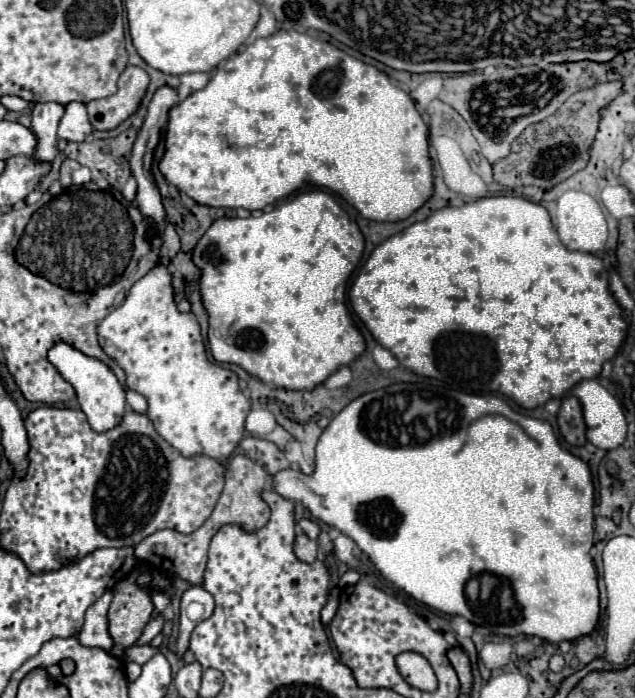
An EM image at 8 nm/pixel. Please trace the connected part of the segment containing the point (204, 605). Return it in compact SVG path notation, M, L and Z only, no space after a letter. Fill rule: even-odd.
M189 587L183 593L181 599L181 619L179 619L179 639L177 639L177 657L183 659L183 653L189 649L189 635L195 629L195 625L203 619L211 617L211 611L215 611L215 601L211 599L211 593L203 587Z

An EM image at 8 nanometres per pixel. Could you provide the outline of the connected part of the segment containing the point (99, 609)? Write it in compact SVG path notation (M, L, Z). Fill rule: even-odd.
M105 591L85 613L83 629L79 631L77 639L83 647L99 647L109 651L113 647L113 639L107 631L107 609L113 599L113 591Z

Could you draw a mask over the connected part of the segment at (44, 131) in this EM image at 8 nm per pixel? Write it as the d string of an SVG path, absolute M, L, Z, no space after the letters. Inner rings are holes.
M37 103L31 111L31 129L37 135L37 161L53 161L57 155L57 125L65 113L59 103Z

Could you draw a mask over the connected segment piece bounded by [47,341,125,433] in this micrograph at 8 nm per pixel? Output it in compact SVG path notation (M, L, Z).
M63 341L55 343L49 349L47 359L61 373L61 377L73 385L73 389L77 393L77 401L79 401L83 413L87 415L89 425L95 431L103 433L121 421L121 417L125 413L125 389L121 387L121 383L115 379L113 371L103 361L83 355L79 349L71 347L71 343L63 343Z

